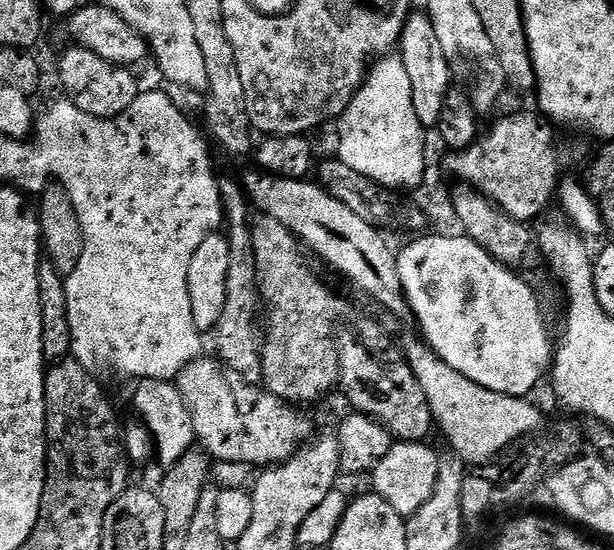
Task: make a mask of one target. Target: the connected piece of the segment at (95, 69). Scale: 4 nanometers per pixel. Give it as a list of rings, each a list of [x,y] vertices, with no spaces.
[[[70,46],[63,54],[58,68],[62,71],[62,84],[66,87],[65,95],[84,114],[96,118],[114,120],[118,116],[123,116],[140,95],[138,80],[131,69],[106,62],[104,58],[100,58],[100,54],[92,54],[87,48]]]

